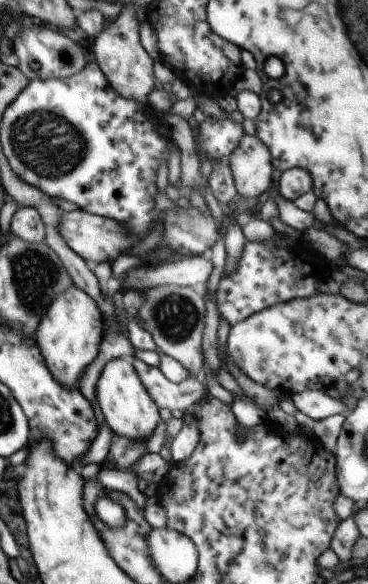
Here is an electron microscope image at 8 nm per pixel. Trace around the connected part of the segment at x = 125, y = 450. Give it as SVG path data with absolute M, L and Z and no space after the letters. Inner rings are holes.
M114 434L106 460L109 460L113 469L127 471L128 467L135 467L135 464L150 451L149 439L146 442L137 442L137 440L129 440L127 437Z

